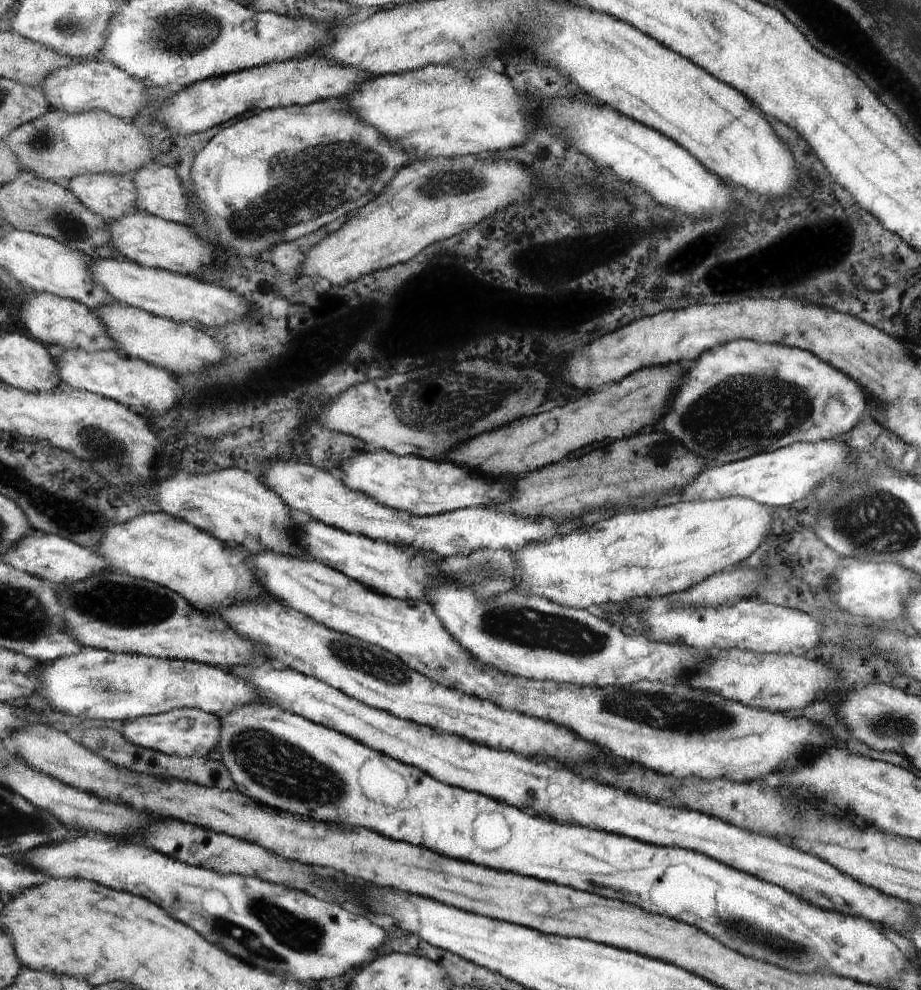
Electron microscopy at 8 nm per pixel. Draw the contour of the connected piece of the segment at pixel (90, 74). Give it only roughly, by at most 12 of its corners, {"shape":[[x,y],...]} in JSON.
{"shape":[[105,59],[61,68],[42,86],[54,109],[132,122],[147,82]]}

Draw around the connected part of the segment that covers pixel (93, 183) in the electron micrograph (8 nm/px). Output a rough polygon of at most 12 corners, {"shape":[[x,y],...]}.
{"shape":[[86,173],[67,185],[109,222],[137,210],[134,176]]}

